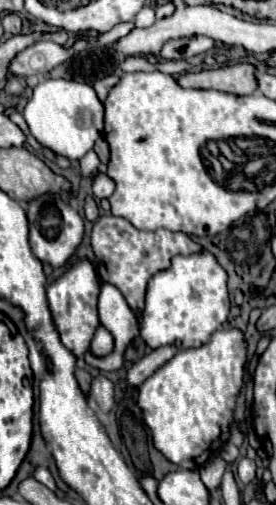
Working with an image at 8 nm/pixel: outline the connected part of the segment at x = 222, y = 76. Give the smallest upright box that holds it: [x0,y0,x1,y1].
[177,64,255,96]

